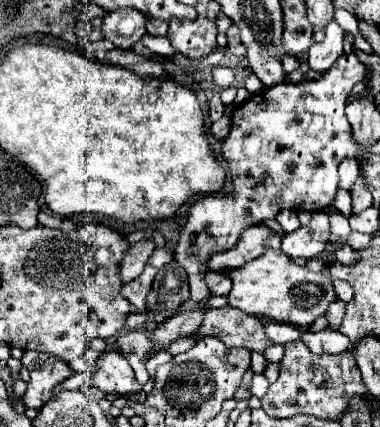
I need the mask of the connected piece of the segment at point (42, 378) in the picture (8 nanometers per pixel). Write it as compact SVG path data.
M26 350L22 356L22 364L30 372L28 390L22 400L26 408L32 410L40 410L52 398L54 388L74 374L74 370L66 362L44 352Z

